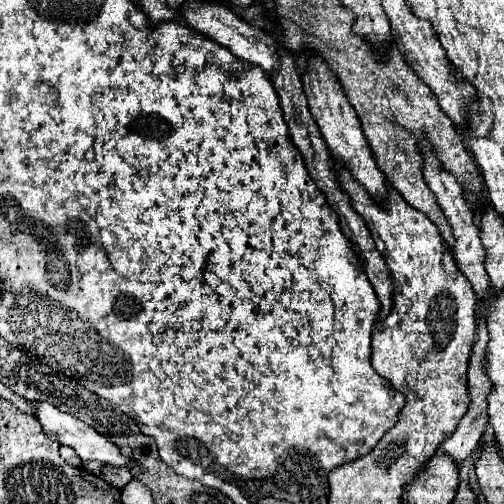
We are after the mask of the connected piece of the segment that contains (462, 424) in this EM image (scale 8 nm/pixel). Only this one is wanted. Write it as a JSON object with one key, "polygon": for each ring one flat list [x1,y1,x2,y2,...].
{"polygon":[[479,318,477,322,479,322,479,328,477,328,477,342,473,344,473,352,471,352,471,358,469,358,469,372,467,372,467,380,469,380,469,386,467,386,467,390,469,390,469,408,467,408,465,416,459,420,459,424,457,424,453,436,447,438,447,440,439,446,439,450,441,450,443,454,449,454,449,456,455,460,455,466,457,466,457,468,461,468,463,460,477,448,477,444,481,442,481,438,483,438,483,434,485,434,485,426,487,426,487,420,489,420,489,418,487,418,487,400,485,400,485,398,487,398,487,392,491,390,491,382,487,380,485,368,483,368,483,354,485,354,485,346,487,346,489,336,487,336,485,322,483,322,481,318]]}

